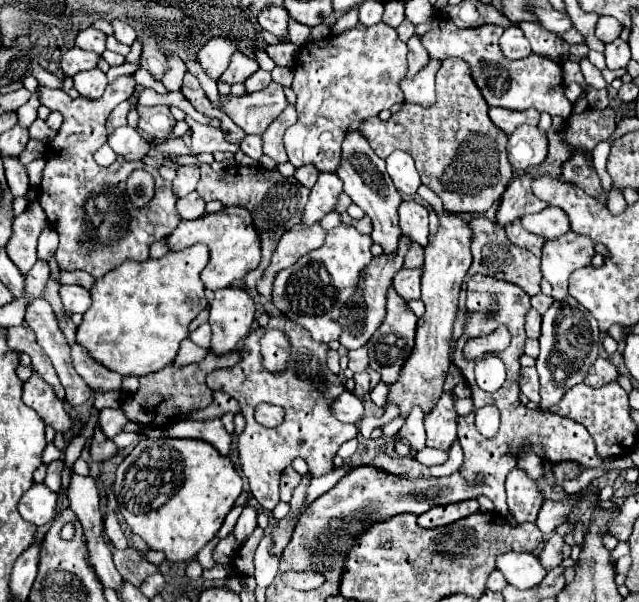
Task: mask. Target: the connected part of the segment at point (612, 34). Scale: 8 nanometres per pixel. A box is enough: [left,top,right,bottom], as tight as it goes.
[596,16,622,42]

